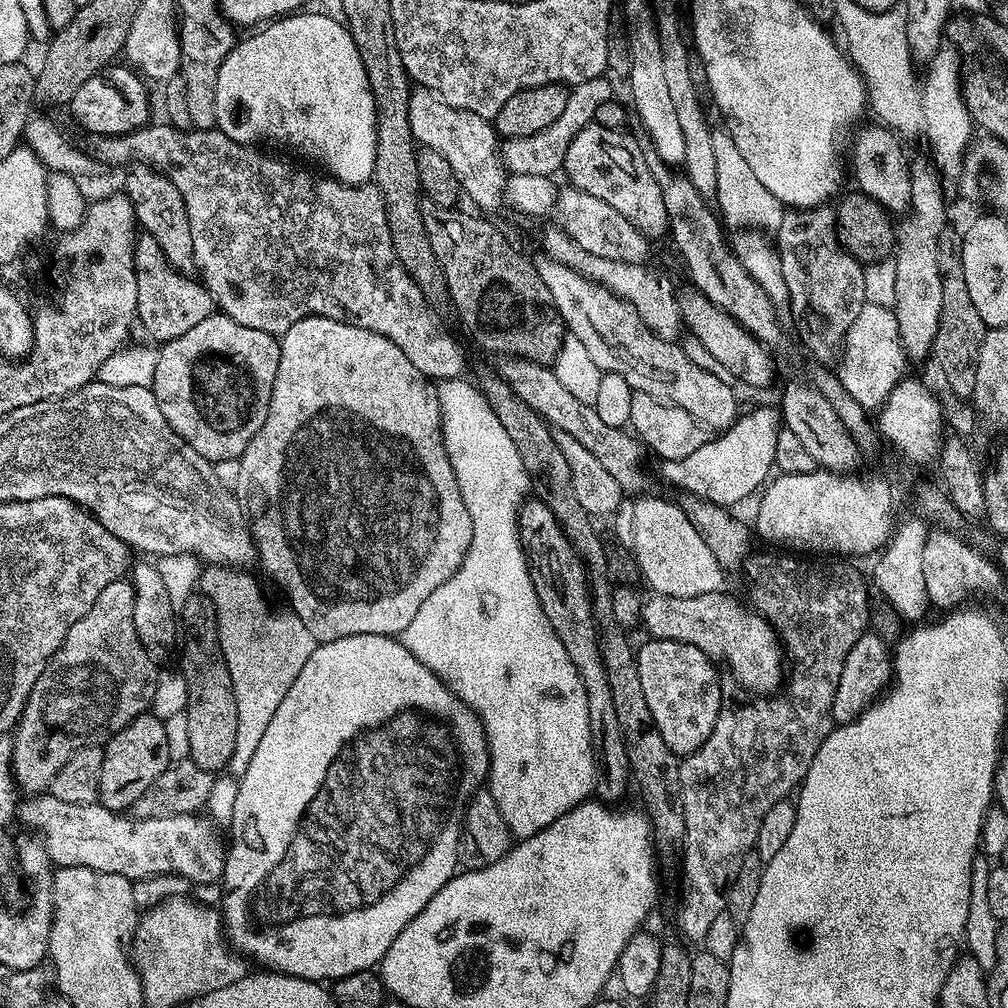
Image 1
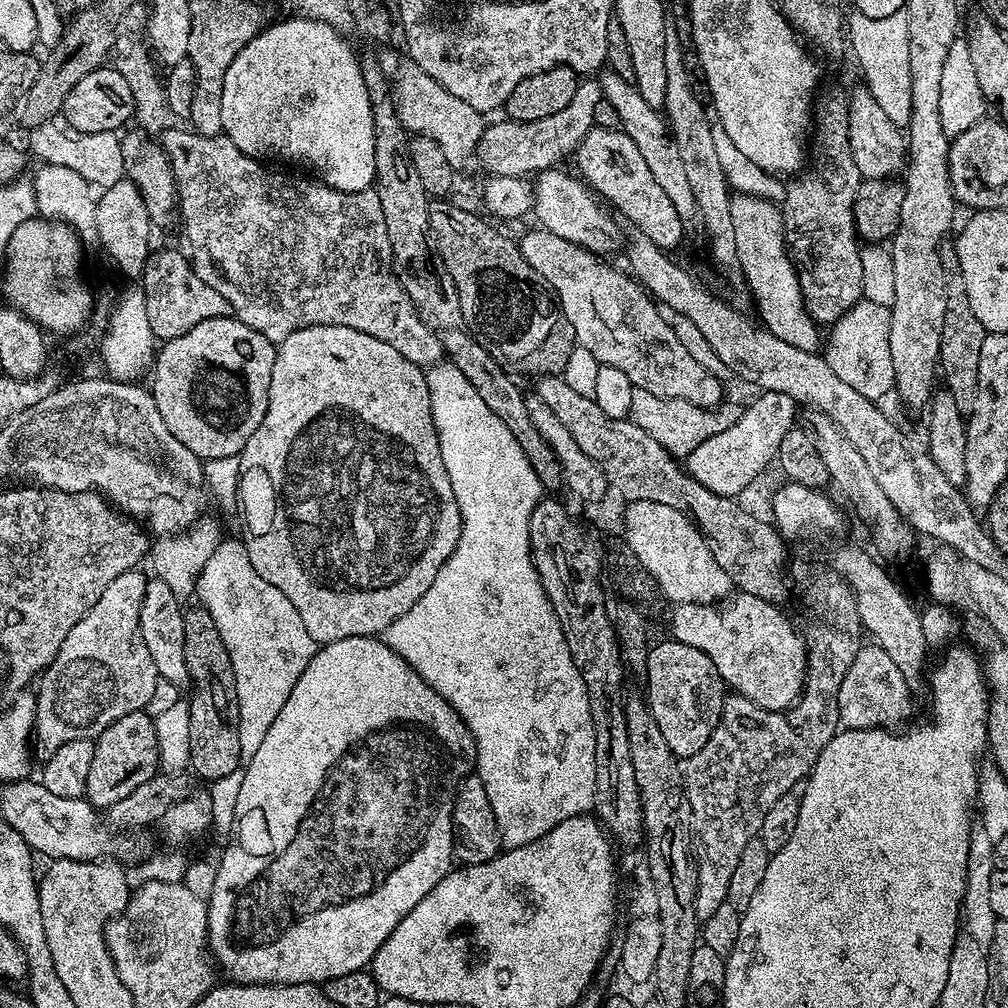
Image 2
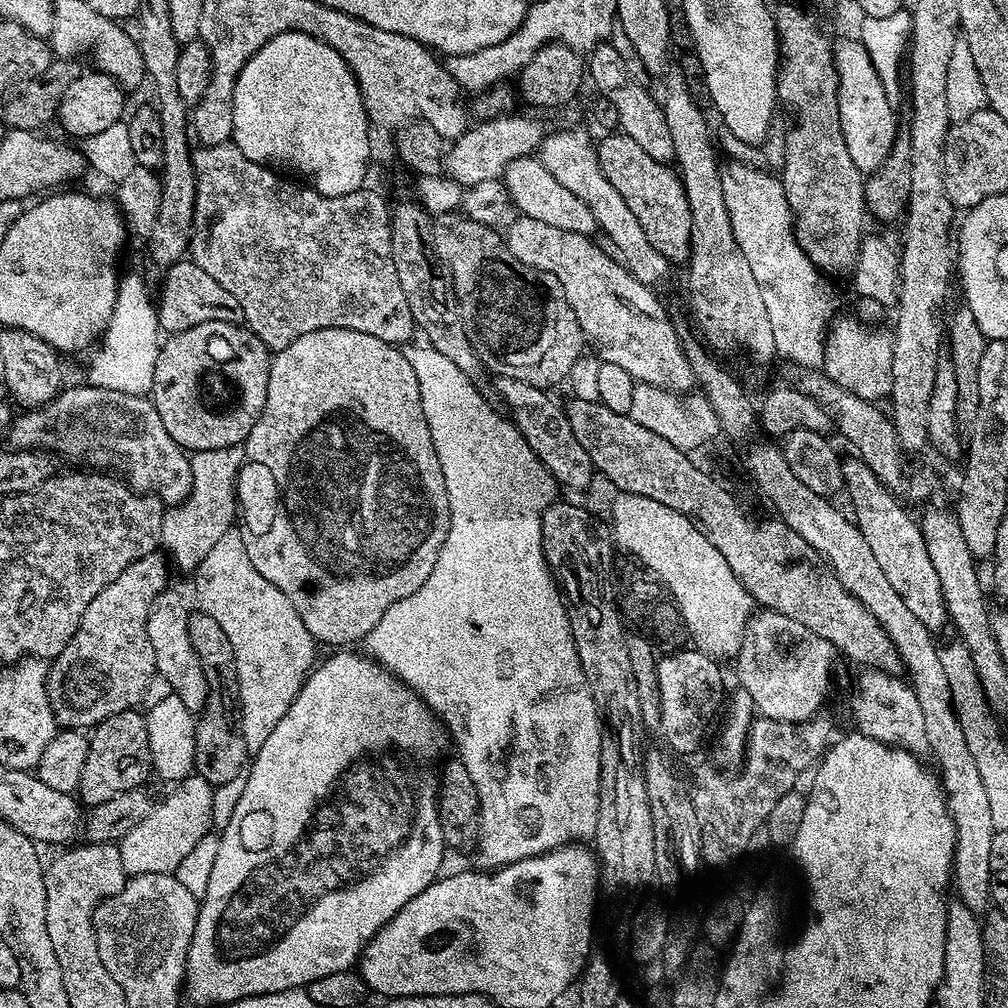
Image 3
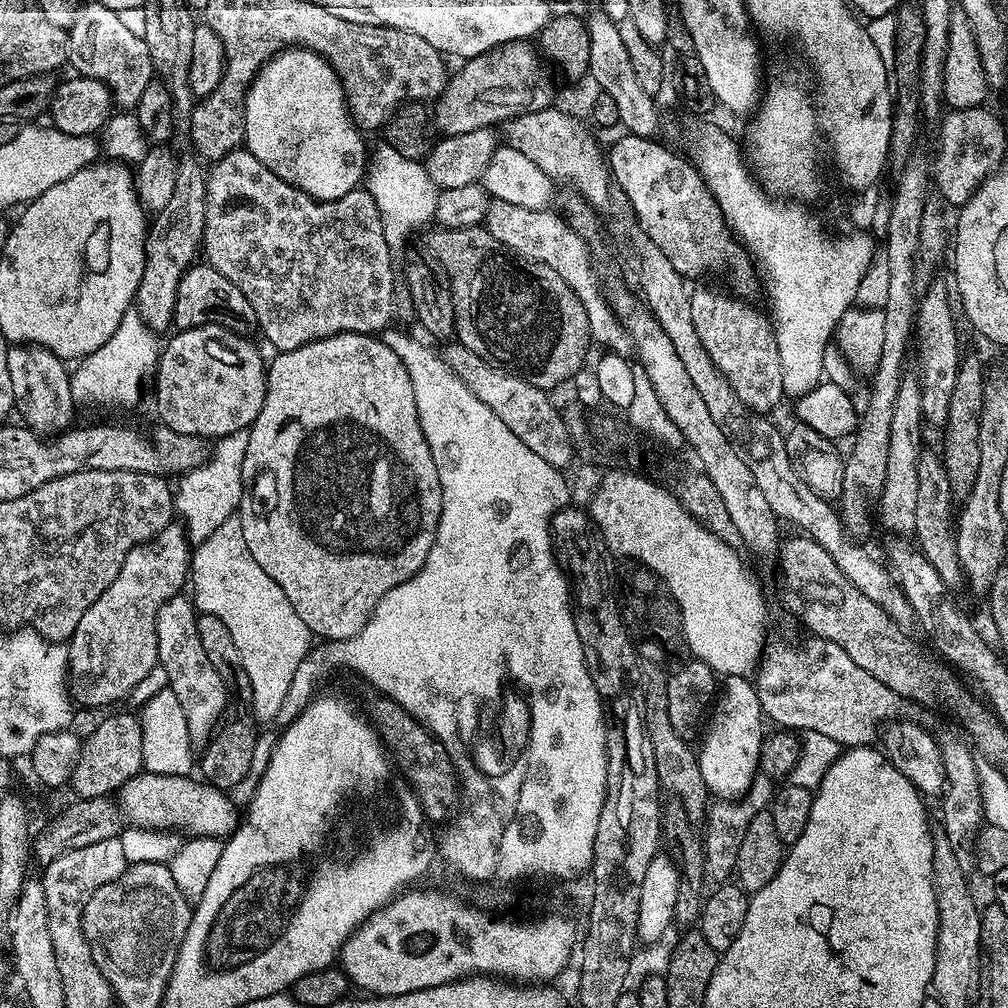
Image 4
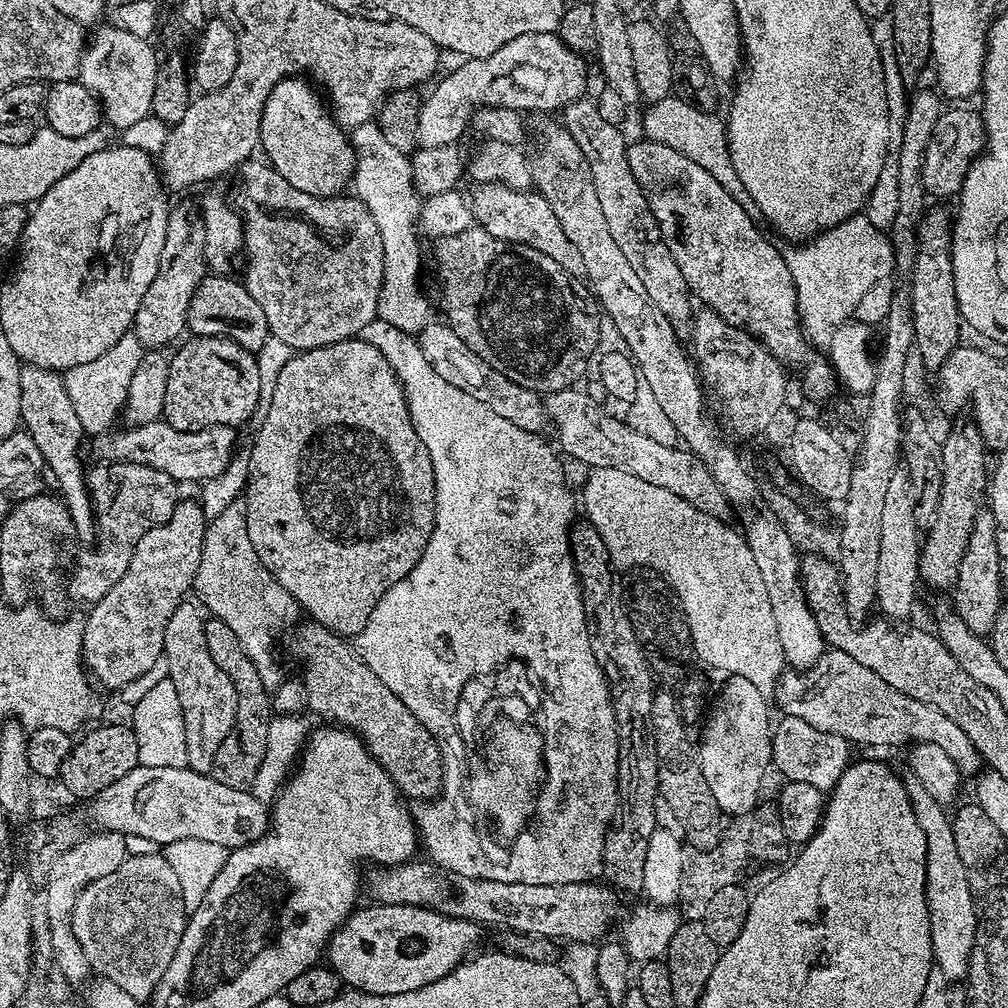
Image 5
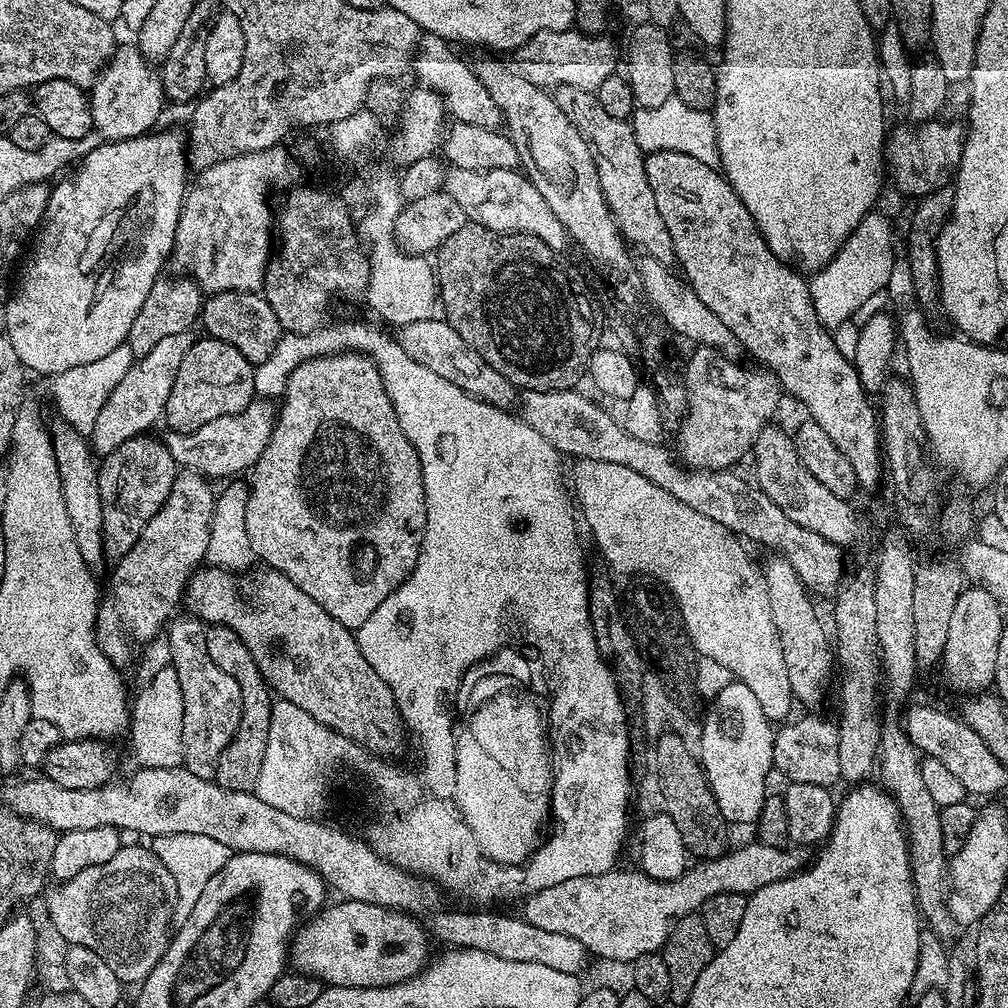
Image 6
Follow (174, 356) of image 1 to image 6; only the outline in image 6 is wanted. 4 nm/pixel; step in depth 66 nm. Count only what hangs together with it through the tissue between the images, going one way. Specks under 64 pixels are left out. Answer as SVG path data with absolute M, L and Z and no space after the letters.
M197 339L190 346L178 370L178 378L174 378L174 390L170 390L170 398L166 398L162 420L174 432L199 430L206 426L206 422L214 422L214 418L246 410L246 406L257 399L254 386L256 370L252 363L242 358L242 354L238 354L238 350L225 340L203 339Z

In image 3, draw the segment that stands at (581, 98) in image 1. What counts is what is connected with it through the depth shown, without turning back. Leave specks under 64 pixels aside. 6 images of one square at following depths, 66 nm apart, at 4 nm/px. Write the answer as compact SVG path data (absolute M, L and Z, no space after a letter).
M501 114L493 120L473 123L468 131L447 145L442 168L448 179L458 182L464 188L478 182L499 180L510 162L533 155L539 149L546 135L546 128L528 116L508 115L512 114Z

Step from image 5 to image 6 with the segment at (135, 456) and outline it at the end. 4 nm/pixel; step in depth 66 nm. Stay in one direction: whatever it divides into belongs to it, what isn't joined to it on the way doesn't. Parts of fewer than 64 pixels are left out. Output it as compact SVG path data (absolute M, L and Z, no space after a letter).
M257 398L250 406L246 406L246 410L238 414L214 418L214 422L206 422L206 426L201 426L193 432L169 431L168 436L163 437L163 441L174 462L181 469L198 472L205 478L236 478L252 469L258 462L262 450L266 450L270 434L276 428L277 415L277 405L271 399Z

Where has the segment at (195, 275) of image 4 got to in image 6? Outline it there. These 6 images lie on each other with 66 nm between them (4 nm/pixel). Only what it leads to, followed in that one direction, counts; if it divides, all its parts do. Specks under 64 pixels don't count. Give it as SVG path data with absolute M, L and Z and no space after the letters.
M260 292L211 293L203 301L200 320L211 339L225 340L253 366L266 362L270 354L274 354L282 335L278 314L274 314L270 302Z

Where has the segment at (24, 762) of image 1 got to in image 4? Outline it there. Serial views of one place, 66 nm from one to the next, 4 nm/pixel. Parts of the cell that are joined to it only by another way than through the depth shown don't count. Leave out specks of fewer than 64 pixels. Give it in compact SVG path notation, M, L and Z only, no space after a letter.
M179 523L167 524L153 540L139 544L126 554L118 578L102 590L102 594L82 614L82 622L74 630L71 640L67 641L68 650L68 690L74 694L77 705L84 708L104 708L107 704L127 701L128 695L138 682L158 664L158 634L156 633L156 615L162 606L185 591L190 580L193 549L185 529Z

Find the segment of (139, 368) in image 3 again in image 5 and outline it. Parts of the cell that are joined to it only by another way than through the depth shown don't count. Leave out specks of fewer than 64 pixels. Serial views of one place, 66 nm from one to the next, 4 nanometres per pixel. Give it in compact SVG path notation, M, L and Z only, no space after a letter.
M129 334L118 338L118 342L114 342L106 354L94 358L94 362L82 362L82 366L74 366L63 373L70 402L74 402L74 410L80 420L97 420L104 424L123 413L130 390L130 378L134 378L134 370L138 370L138 362L142 362L145 351L135 334Z

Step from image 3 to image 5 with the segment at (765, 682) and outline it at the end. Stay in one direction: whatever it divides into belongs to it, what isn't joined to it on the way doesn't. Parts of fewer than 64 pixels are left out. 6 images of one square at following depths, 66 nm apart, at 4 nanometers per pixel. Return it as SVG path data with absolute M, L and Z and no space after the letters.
M829 647L820 655L818 662L814 662L814 666L800 671L785 671L776 685L774 699L780 703L780 712L783 715L802 718L818 730L841 735L852 746L869 744L872 748L880 748L883 744L900 744L903 740L908 740L907 742L912 744L929 744L941 748L954 761L954 766L958 766L961 777L975 777L981 771L982 761L974 742L970 742L970 738L966 738L966 733L951 718L946 718L942 710L926 706L926 702L918 702L918 698L902 694L902 690L894 690L894 686L882 682L882 678L878 678L874 670L862 666L862 662L854 662L850 654L837 648Z

